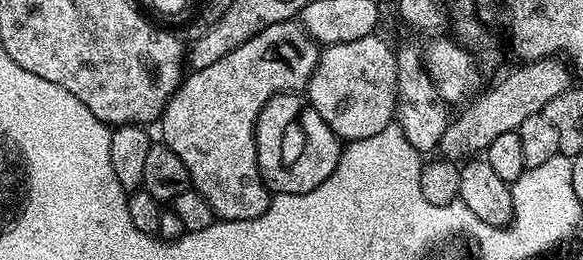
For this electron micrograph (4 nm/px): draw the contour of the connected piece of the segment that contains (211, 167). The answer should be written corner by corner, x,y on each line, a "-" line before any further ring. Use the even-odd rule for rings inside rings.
289,20
270,24
258,36
238,44
234,52
226,52
222,60
210,64
210,68
192,70
168,101
168,107
158,119
163,145
178,155
190,172
191,189
197,190
210,204
213,215
226,222
241,222
262,216
270,201
270,191
264,187
260,165
256,159
256,121
260,109
281,92
300,92
308,81
320,58
321,47
315,42
299,21

